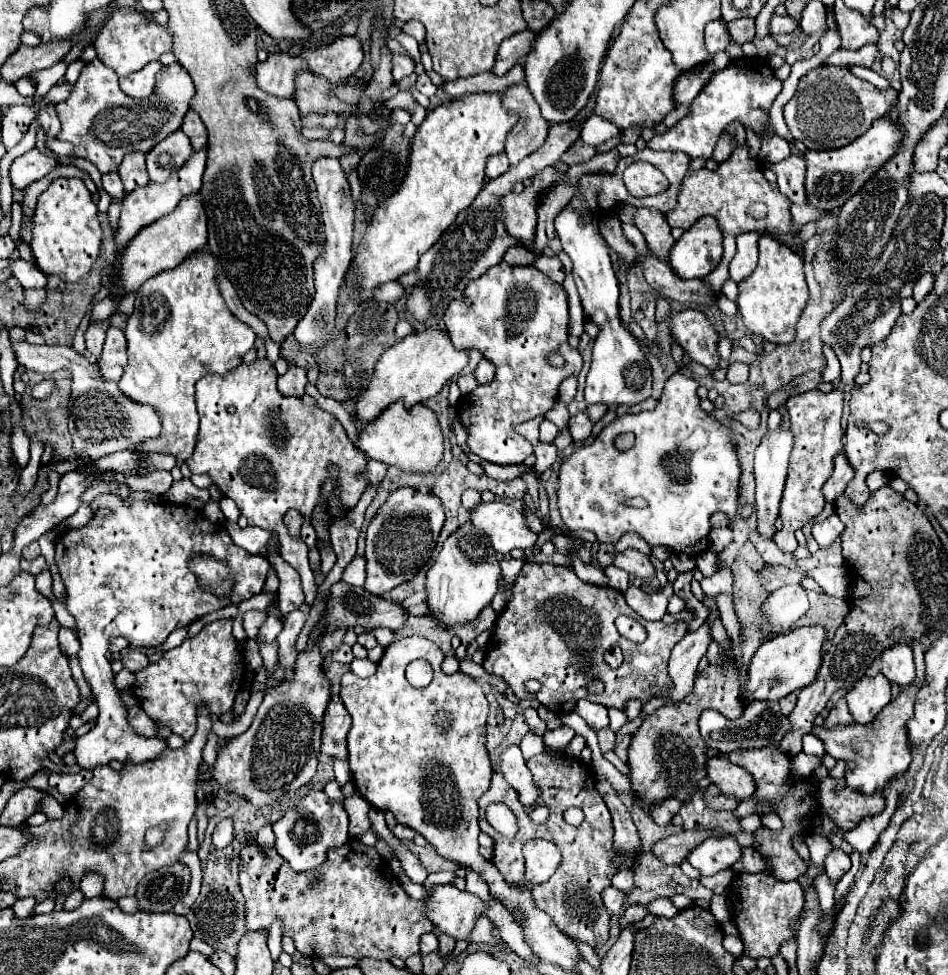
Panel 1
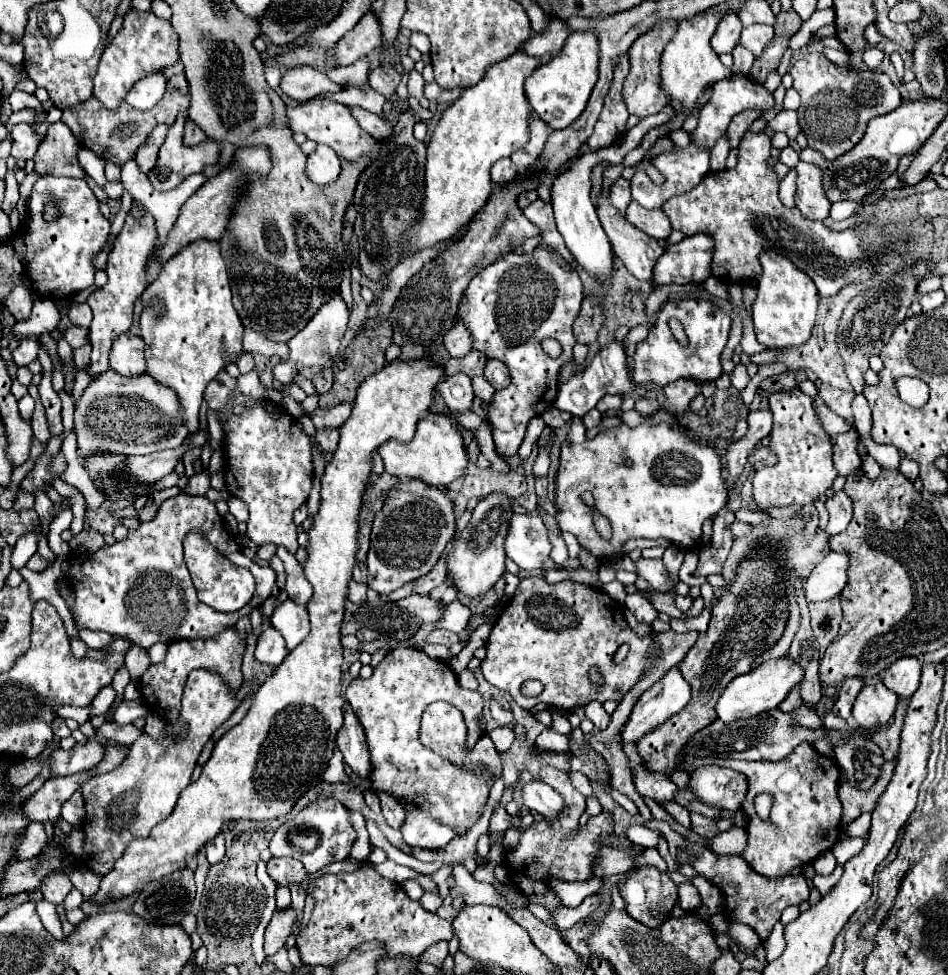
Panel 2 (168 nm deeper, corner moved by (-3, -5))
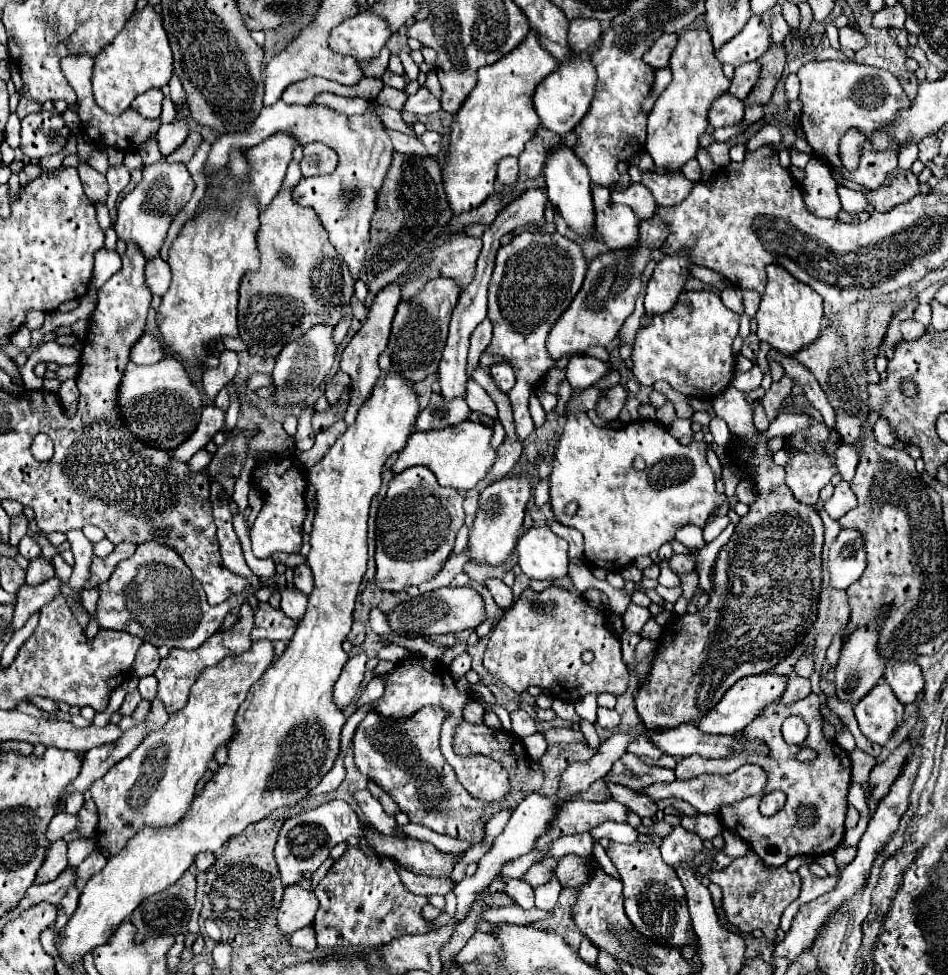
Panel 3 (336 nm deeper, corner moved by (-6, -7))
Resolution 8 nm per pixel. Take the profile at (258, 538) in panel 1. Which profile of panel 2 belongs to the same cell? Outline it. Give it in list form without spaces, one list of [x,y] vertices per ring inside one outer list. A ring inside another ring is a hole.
[[[283,546],[277,548],[277,556],[283,560],[285,564],[285,572],[287,572],[287,594],[293,602],[297,604],[307,604],[307,600],[313,594],[313,586],[309,584],[309,580],[303,574],[303,566],[295,560],[293,554],[289,554],[289,550],[285,550]]]

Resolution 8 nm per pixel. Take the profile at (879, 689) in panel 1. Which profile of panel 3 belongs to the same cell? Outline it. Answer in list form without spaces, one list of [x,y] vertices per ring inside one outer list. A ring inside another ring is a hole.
[[[876,684],[860,702],[854,704],[854,714],[862,734],[884,746],[898,724],[902,724],[904,704],[896,700],[888,684]]]

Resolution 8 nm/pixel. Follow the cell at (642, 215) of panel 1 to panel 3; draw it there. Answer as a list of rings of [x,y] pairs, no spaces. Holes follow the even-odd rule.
[[[630,184],[624,190],[614,190],[612,200],[618,204],[630,206],[640,220],[652,218],[656,214],[656,202],[652,200],[652,194],[642,184]]]

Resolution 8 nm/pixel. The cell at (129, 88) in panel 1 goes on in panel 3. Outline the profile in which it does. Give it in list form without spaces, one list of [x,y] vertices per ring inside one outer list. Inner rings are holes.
[[[152,88],[152,90],[136,96],[136,100],[132,102],[130,108],[140,112],[146,118],[158,118],[160,112],[162,112],[162,98],[164,98],[162,90],[160,88]]]

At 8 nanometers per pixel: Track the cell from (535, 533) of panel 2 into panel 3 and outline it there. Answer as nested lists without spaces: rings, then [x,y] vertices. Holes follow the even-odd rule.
[[[532,526],[516,546],[518,566],[528,578],[558,580],[568,576],[568,544],[548,526]]]

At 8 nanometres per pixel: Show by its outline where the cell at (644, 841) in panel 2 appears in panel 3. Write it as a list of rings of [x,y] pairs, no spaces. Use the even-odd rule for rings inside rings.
[[[606,822],[606,824],[598,826],[596,830],[590,830],[590,834],[596,840],[608,838],[612,842],[622,842],[622,844],[636,844],[636,840],[638,840],[638,832],[628,822],[624,822],[624,824],[620,824],[620,822]]]

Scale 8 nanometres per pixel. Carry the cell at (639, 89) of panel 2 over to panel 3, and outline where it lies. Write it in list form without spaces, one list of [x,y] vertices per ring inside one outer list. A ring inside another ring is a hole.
[[[664,34],[664,36],[660,36],[660,38],[648,48],[648,52],[642,56],[642,60],[644,60],[650,68],[654,68],[654,70],[668,66],[670,54],[672,54],[672,50],[674,50],[674,46],[676,46],[676,40],[678,40],[678,34]]]

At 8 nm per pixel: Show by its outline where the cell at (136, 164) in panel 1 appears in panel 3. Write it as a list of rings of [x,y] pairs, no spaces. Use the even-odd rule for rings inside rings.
[[[176,120],[172,124],[162,124],[156,132],[156,140],[158,140],[158,148],[160,154],[166,158],[168,154],[172,154],[188,136],[188,124],[186,120]]]

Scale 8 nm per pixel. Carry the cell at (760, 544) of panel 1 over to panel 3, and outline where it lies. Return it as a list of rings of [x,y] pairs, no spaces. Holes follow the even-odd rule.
[[[722,516],[722,518],[712,518],[706,526],[704,526],[704,540],[706,542],[712,542],[714,538],[720,536],[722,530],[726,530],[726,526],[730,524],[730,518],[728,516]]]

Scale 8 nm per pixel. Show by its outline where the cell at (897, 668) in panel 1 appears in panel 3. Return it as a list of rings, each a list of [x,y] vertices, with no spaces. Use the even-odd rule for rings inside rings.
[[[896,662],[886,670],[884,680],[902,704],[912,704],[924,688],[922,670],[914,662]]]

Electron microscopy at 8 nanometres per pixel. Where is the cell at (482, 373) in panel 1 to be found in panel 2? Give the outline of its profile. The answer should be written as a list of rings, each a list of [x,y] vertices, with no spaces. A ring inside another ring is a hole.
[[[487,360],[487,366],[485,366],[485,378],[489,380],[489,384],[495,388],[495,390],[503,390],[511,384],[511,378],[509,378],[509,370],[503,362],[499,360]]]

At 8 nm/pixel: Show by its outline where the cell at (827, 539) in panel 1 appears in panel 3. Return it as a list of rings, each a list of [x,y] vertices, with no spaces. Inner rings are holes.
[[[840,482],[836,488],[834,488],[834,494],[832,498],[824,504],[824,510],[828,512],[828,516],[832,520],[840,520],[846,512],[850,512],[852,508],[856,508],[856,496],[854,492],[850,490],[850,484],[848,482]]]

